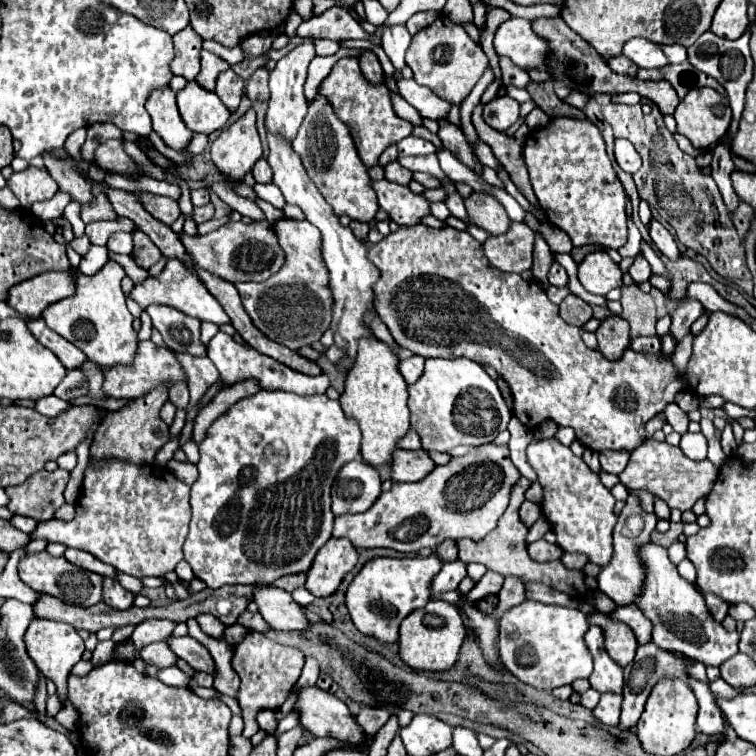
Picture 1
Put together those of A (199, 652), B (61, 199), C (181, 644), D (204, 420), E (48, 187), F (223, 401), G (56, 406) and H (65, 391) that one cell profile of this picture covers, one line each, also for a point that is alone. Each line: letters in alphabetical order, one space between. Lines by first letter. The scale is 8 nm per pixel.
A C
B
D F
E
G
H

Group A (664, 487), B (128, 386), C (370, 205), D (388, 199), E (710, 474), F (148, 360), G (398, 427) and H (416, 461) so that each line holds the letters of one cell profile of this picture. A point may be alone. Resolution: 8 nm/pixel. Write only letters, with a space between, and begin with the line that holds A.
A E
B F
C
D
G
H

